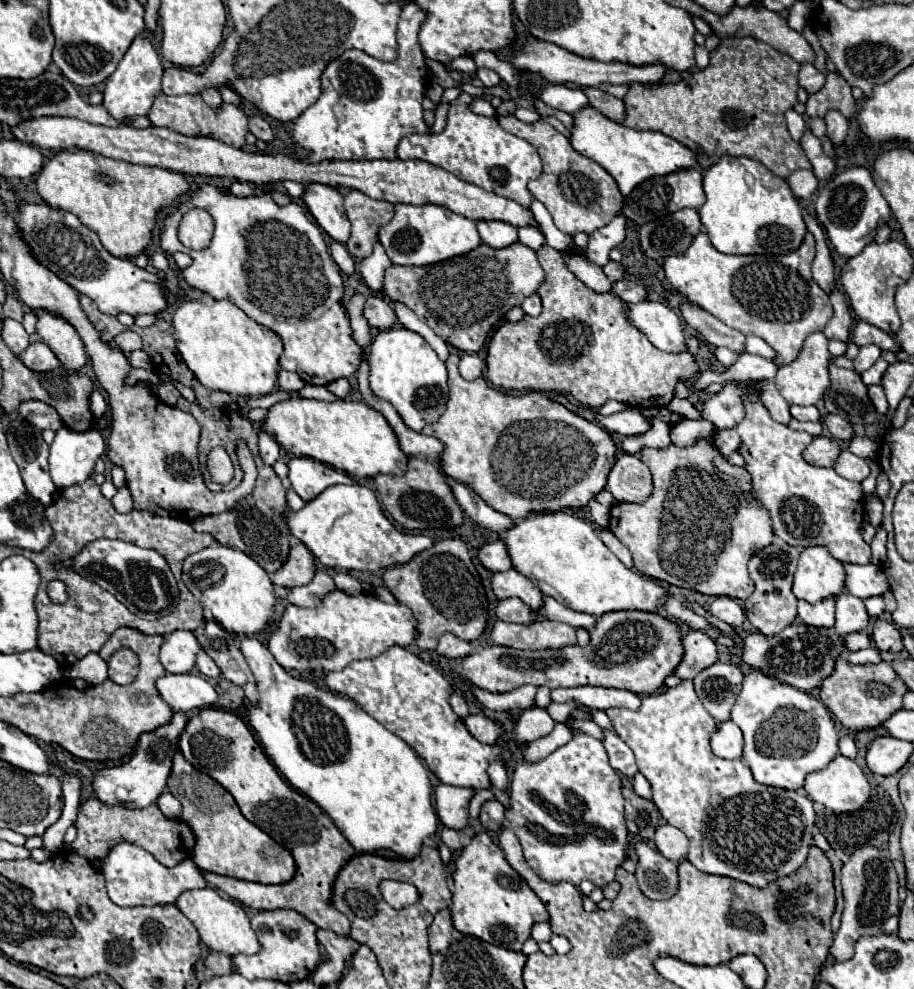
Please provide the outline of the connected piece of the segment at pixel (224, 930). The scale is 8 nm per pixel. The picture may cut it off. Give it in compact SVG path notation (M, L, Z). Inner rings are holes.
M215 888L183 892L177 900L177 908L193 922L201 940L211 950L217 950L217 952L223 952L223 954L229 954L229 956L233 956L233 954L255 954L255 952L261 950L245 910L239 904L221 898Z

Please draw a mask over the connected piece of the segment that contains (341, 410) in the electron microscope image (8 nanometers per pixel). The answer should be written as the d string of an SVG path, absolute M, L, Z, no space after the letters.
M293 394L273 404L259 424L259 428L271 434L287 454L309 456L345 470L349 476L373 478L377 474L403 474L407 468L407 454L399 448L395 432L387 420L365 402L321 402Z

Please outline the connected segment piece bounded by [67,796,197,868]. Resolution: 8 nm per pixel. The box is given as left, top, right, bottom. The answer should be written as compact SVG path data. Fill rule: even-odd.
M93 796L81 804L75 826L77 826L77 838L67 848L87 860L103 858L115 842L127 840L127 842L133 842L133 844L141 846L143 850L151 852L163 866L171 868L171 866L179 864L181 860L191 858L195 842L197 842L197 838L187 822L163 816L163 812L159 810L159 806L155 802L147 808L127 808L121 804L109 806L109 804L101 802L97 796Z

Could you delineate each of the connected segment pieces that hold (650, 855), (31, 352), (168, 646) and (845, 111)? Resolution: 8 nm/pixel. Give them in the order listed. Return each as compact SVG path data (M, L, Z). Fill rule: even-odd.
M639 840L635 844L637 854L637 880L641 892L651 900L667 900L679 888L677 864L661 856L647 842Z
M33 342L19 354L19 360L33 372L51 372L59 368L57 356L51 352L51 348L43 342Z
M179 630L165 638L161 652L159 652L159 660L167 672L185 674L195 666L195 656L199 648L201 646L193 632Z
M829 72L826 75L823 88L811 94L805 106L809 118L825 118L829 110L839 110L847 120L851 120L853 114L857 112L851 86L837 72Z

